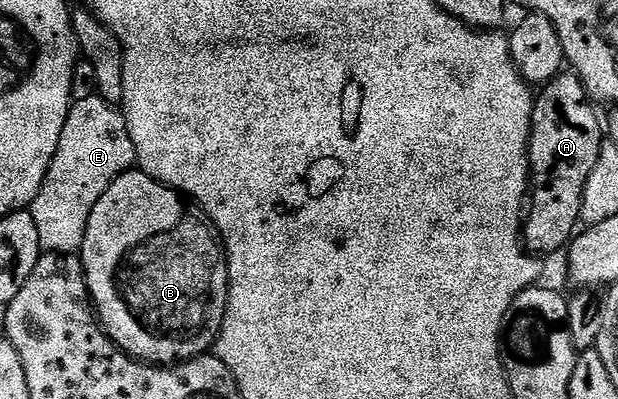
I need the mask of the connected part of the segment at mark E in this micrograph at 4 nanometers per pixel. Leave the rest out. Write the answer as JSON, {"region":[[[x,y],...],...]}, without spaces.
{"region":[[[95,95],[91,99],[73,101],[69,107],[67,123],[63,123],[63,135],[59,139],[59,147],[55,151],[55,159],[43,179],[43,187],[39,187],[39,195],[35,195],[31,212],[35,219],[35,228],[39,230],[39,243],[45,253],[76,254],[83,247],[83,239],[87,231],[87,223],[91,219],[91,211],[95,211],[95,203],[111,187],[116,177],[121,177],[134,168],[137,156],[135,143],[131,143],[131,135],[127,131],[124,112],[116,104]]]}

